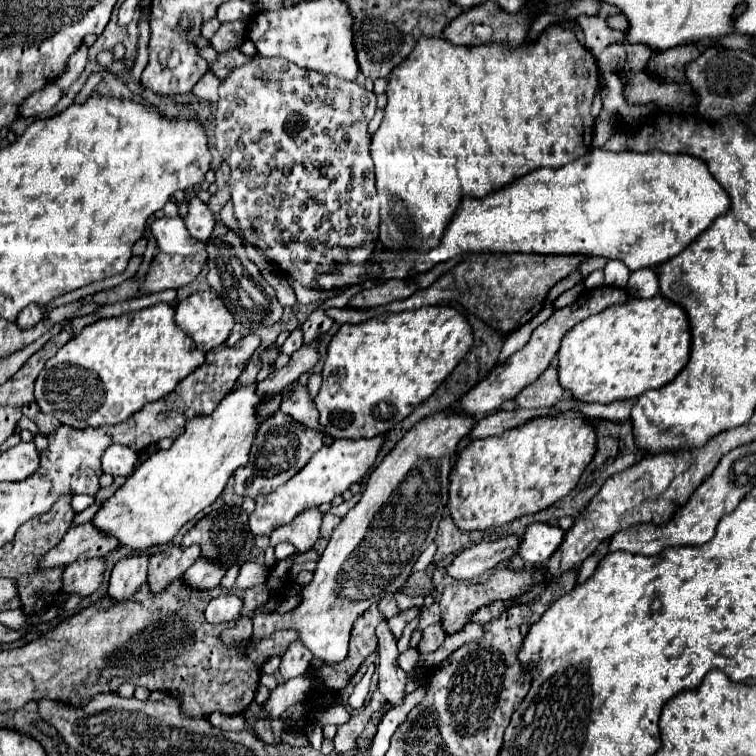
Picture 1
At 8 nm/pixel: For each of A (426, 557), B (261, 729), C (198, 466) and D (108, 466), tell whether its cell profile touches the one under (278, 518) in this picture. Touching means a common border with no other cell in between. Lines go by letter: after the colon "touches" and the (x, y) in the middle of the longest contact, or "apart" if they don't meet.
A: apart
B: apart
C: apart
D: apart

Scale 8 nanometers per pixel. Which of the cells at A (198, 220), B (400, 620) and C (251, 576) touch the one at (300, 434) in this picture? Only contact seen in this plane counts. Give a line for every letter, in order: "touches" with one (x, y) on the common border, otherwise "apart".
A: apart
B: apart
C: apart

